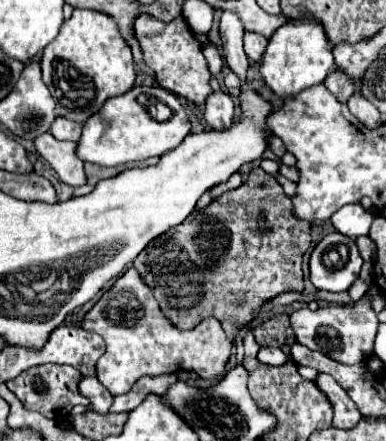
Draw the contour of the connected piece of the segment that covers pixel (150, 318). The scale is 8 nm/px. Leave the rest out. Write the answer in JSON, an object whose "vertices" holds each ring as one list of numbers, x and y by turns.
{"vertices":[[129,268,109,290,105,290,99,302,85,314,81,328,97,332,105,340,107,350,97,360,97,378,113,396,127,394,141,376,193,370,201,378,213,380,225,374,225,366,233,348,221,328,221,322,215,318,205,318,193,330,175,328,161,314,153,292,149,286,145,286,135,268]]}

